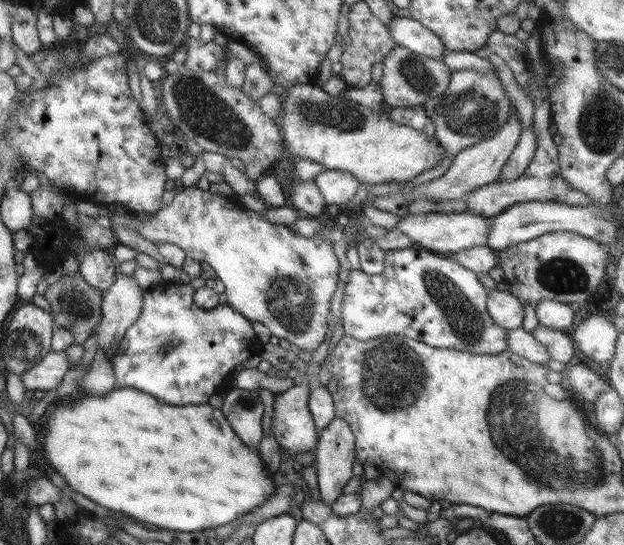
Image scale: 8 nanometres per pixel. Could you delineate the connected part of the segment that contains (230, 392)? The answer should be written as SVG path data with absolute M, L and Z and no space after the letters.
M228 387L221 408L224 417L236 435L242 439L242 443L250 445L252 449L259 447L264 433L262 430L264 404L258 394L259 390Z

